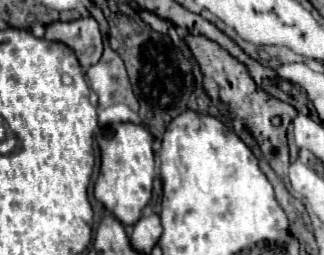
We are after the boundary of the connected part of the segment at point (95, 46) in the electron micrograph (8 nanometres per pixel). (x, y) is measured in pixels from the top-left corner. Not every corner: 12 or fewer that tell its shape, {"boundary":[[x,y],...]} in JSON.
{"boundary":[[52,22],[46,40],[74,50],[82,68],[102,56],[98,22]]}

